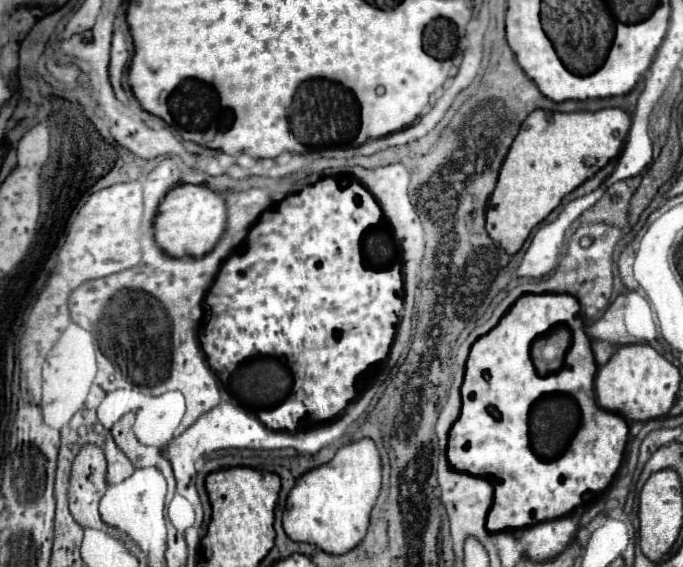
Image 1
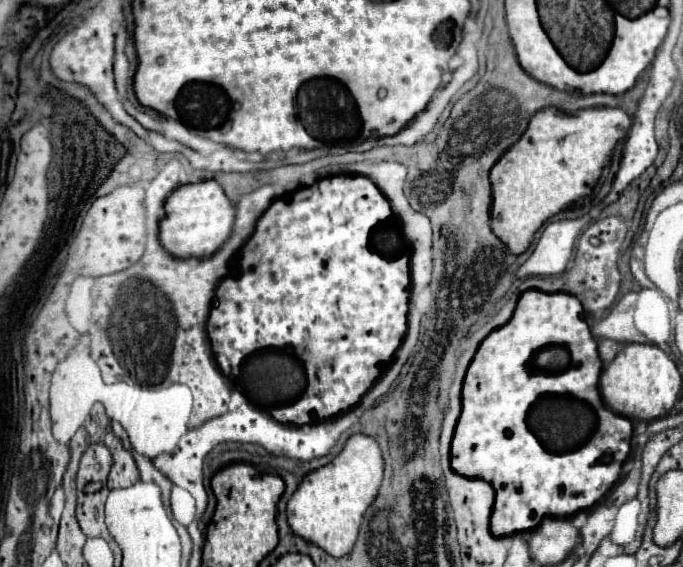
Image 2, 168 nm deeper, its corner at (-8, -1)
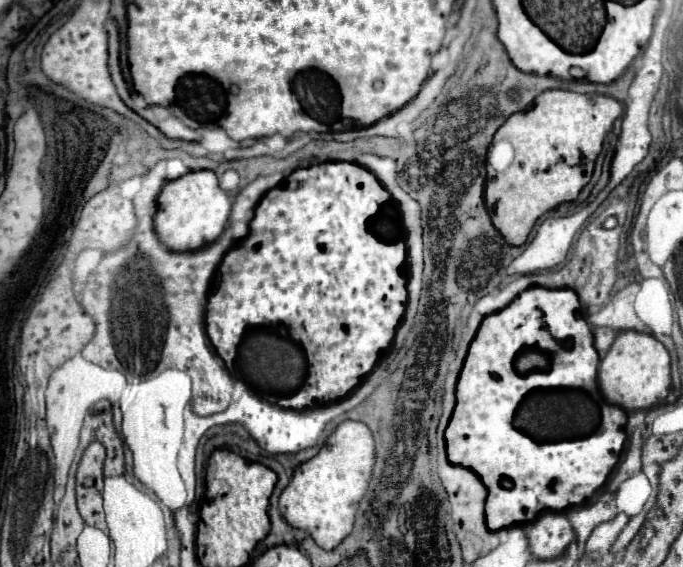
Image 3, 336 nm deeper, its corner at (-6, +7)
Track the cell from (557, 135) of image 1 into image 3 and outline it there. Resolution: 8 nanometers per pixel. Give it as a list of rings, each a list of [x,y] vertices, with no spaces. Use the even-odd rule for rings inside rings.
[[[545,90],[545,92],[541,92],[541,94],[533,100],[533,104],[531,104],[527,110],[511,114],[511,116],[505,120],[505,124],[495,132],[493,142],[491,142],[491,148],[489,148],[489,154],[487,154],[485,204],[487,204],[487,210],[489,210],[489,214],[491,214],[493,226],[501,232],[501,236],[503,236],[511,246],[521,246],[521,244],[525,244],[525,240],[527,240],[531,228],[535,226],[535,222],[537,222],[547,210],[551,210],[551,208],[555,208],[555,206],[559,206],[559,204],[563,204],[563,202],[573,202],[573,200],[577,200],[577,196],[579,196],[579,192],[583,190],[583,186],[591,180],[593,166],[595,166],[595,160],[597,160],[597,156],[599,156],[599,152],[601,152],[601,144],[603,144],[605,134],[611,130],[613,122],[615,122],[621,114],[623,114],[621,102],[615,100],[615,98],[611,98],[611,96],[605,96],[605,94],[579,94],[579,92],[569,92],[569,90]]]

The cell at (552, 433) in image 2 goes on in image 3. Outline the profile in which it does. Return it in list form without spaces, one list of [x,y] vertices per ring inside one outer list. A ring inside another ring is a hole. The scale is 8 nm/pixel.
[[[531,286],[525,292],[521,292],[511,304],[507,304],[503,310],[483,318],[483,324],[479,326],[479,332],[475,334],[475,340],[469,346],[469,354],[465,358],[463,370],[461,370],[459,380],[457,380],[457,406],[453,410],[449,426],[445,430],[445,440],[447,440],[447,458],[449,458],[449,462],[459,464],[459,466],[469,468],[471,472],[475,472],[481,478],[481,482],[485,484],[485,488],[487,488],[485,522],[487,522],[489,530],[501,530],[501,528],[507,528],[507,526],[513,526],[513,524],[531,522],[541,512],[561,512],[561,510],[565,510],[569,506],[583,504],[595,490],[599,490],[605,484],[605,480],[607,480],[609,472],[613,470],[613,466],[617,464],[619,452],[623,450],[625,440],[627,440],[627,434],[625,434],[627,414],[625,414],[623,408],[611,406],[601,398],[601,392],[599,392],[599,388],[595,384],[597,382],[597,366],[599,366],[599,354],[595,352],[595,346],[593,346],[593,334],[591,334],[591,328],[587,326],[587,322],[583,320],[583,316],[579,316],[579,298],[575,296],[573,290],[567,290],[567,288],[549,290],[549,288],[541,288],[541,286]],[[521,350],[541,350],[543,354],[549,356],[549,368],[519,374],[515,370],[515,358],[521,354]]]

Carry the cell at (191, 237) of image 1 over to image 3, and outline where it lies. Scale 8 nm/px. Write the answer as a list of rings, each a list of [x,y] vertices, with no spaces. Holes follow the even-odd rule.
[[[211,170],[187,172],[185,176],[165,184],[157,198],[155,232],[157,238],[175,252],[197,250],[209,242],[215,242],[227,226],[231,212],[231,198],[219,186],[219,178]]]

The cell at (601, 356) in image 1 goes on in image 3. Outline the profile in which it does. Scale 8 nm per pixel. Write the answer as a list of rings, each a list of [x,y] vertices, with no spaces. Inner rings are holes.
[[[593,328],[593,336],[595,336],[595,348],[599,352],[599,358],[603,358],[607,354],[607,350],[611,348],[613,340],[615,340],[615,330],[613,328]]]

